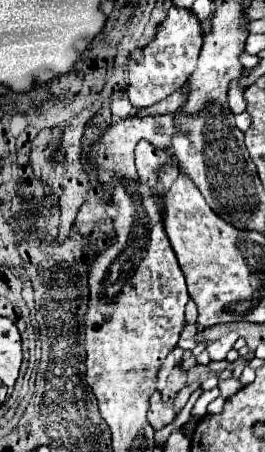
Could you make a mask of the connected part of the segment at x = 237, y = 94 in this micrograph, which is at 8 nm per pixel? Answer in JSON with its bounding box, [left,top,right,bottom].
[228,80,246,114]

